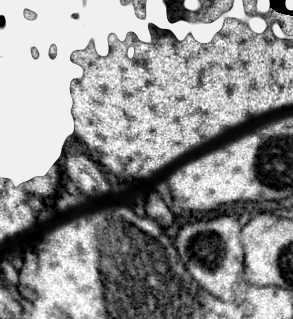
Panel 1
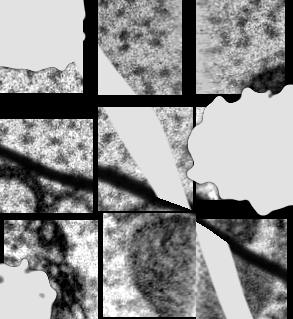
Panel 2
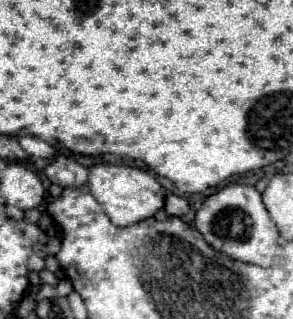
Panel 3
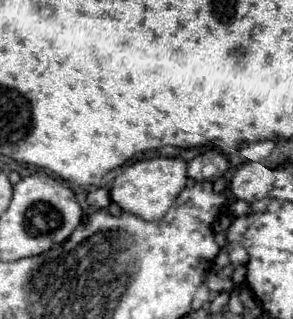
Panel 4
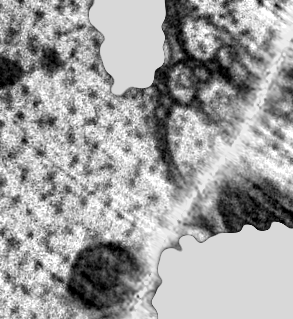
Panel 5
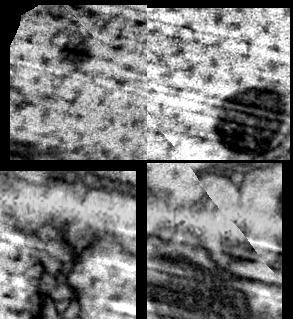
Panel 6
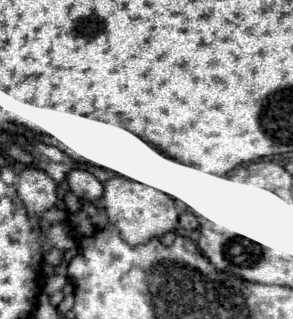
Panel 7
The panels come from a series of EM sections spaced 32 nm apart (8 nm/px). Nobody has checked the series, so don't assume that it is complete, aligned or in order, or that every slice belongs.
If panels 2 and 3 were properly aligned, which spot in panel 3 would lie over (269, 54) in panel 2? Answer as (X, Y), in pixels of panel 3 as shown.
(273, 77)

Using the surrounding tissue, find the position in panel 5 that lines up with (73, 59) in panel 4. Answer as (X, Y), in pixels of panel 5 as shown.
(45, 216)

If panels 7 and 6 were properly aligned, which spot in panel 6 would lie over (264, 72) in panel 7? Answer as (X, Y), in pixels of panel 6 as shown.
(216, 81)

